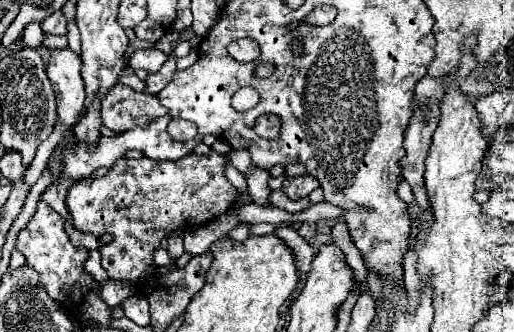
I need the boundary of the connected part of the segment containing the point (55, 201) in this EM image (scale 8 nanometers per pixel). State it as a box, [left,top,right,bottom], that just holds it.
[42,180,72,220]

